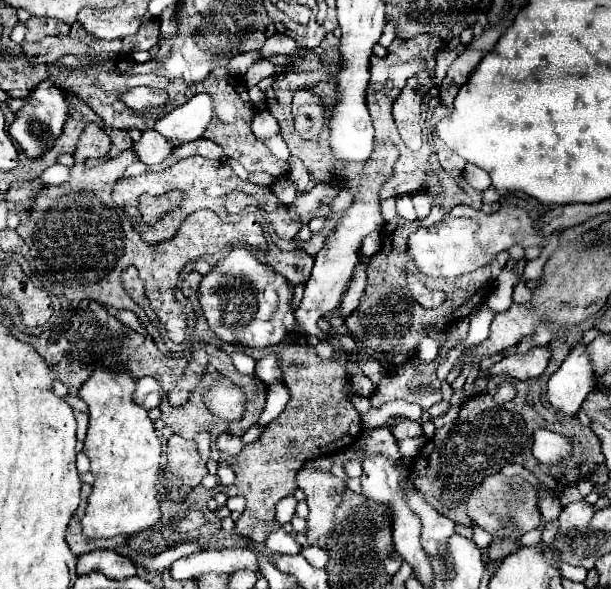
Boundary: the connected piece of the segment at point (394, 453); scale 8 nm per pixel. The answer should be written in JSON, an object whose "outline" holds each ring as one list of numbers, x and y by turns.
{"outline":[[379,427,379,429,371,429,371,431,363,433,363,441,367,445,367,455,381,453,381,455,389,455,395,461,401,461,401,453,397,449,397,441,389,433,387,427]]}

